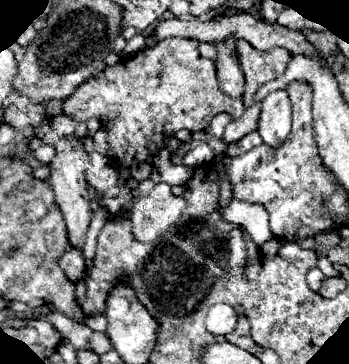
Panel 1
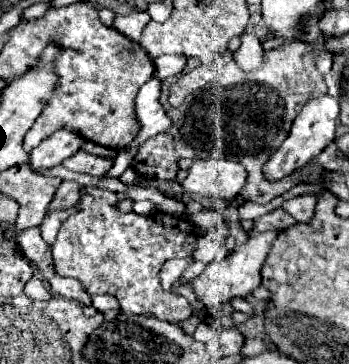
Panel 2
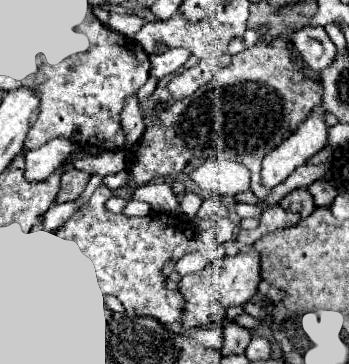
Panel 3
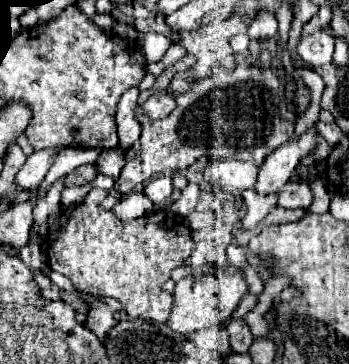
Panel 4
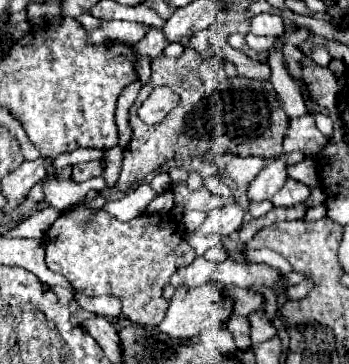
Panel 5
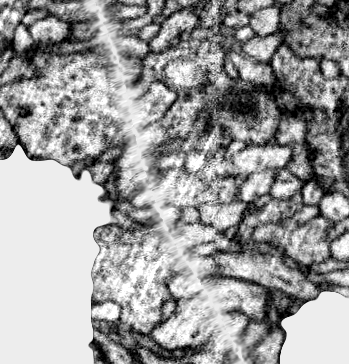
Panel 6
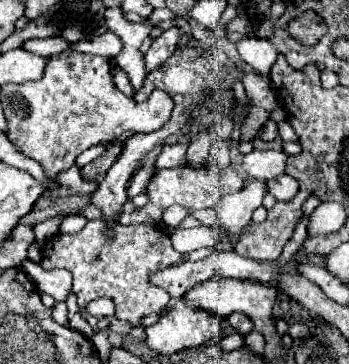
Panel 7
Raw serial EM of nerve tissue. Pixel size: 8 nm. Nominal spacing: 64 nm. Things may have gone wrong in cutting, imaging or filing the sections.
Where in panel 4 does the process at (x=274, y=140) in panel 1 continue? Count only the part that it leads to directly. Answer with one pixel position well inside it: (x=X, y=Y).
(x=34, y=171)

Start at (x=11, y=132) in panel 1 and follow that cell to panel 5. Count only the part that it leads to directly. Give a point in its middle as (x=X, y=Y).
(x=268, y=354)

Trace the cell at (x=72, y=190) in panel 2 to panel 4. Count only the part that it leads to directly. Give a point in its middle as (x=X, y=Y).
(x=82, y=176)

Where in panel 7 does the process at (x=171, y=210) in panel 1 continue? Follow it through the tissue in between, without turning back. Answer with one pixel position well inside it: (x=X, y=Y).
(x=262, y=164)

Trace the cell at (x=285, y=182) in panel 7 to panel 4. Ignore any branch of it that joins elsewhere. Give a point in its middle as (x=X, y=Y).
(x=297, y=195)

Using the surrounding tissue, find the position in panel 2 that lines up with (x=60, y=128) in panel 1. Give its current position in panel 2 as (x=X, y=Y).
(x=205, y=305)

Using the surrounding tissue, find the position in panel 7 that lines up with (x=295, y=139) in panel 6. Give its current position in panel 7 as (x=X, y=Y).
(x=297, y=144)

